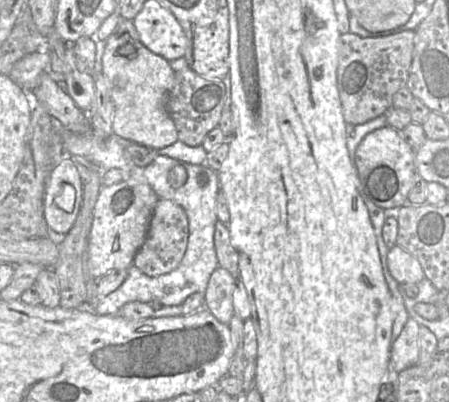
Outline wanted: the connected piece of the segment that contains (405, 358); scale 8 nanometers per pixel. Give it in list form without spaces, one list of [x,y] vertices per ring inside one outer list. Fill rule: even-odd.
[[[409,318],[399,336],[392,343],[389,366],[394,371],[400,372],[418,364],[419,328],[420,324]]]

